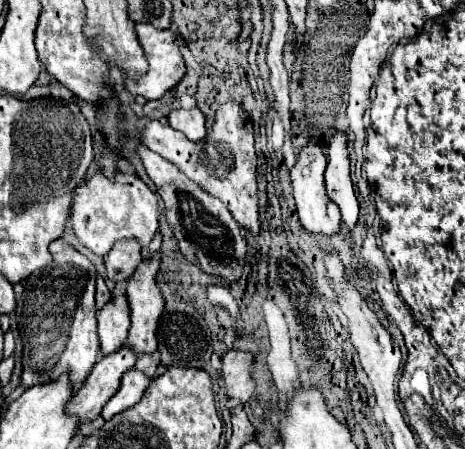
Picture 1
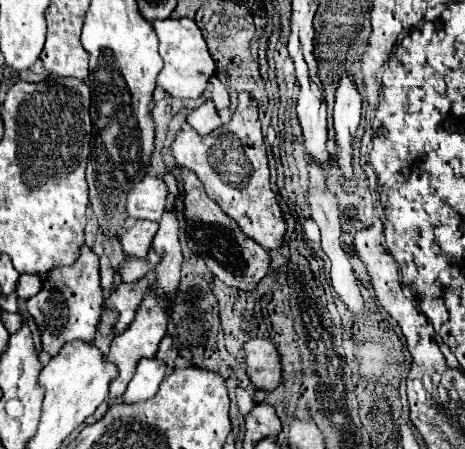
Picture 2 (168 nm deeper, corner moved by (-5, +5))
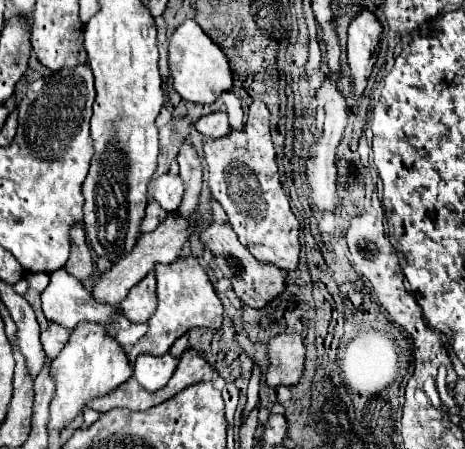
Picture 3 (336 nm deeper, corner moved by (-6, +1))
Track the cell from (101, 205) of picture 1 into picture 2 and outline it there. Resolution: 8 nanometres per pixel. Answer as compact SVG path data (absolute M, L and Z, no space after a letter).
M145 175L129 191L127 205L125 205L127 219L159 221L163 215L165 197L167 197L167 187L165 187L163 179Z

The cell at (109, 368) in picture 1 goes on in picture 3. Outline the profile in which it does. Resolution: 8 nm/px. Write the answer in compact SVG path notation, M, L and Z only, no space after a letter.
M194 257L186 259L176 259L170 265L156 265L156 279L158 279L158 309L154 317L150 317L148 333L130 349L126 349L130 363L134 363L134 357L138 353L154 353L162 355L168 353L172 343L188 333L192 327L208 327L208 329L220 329L222 327L222 317L224 309L214 293L212 281L208 279L206 271Z

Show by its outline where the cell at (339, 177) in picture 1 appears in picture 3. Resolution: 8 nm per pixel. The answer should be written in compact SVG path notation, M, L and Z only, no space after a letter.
M370 9L358 13L348 27L348 65L354 77L354 97L360 99L366 87L366 79L372 73L380 53L382 25Z

